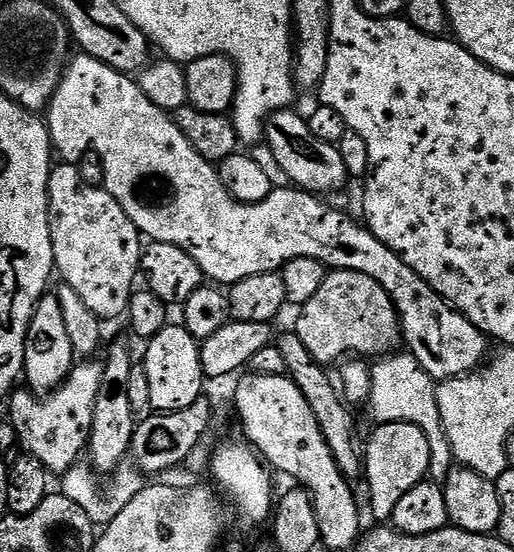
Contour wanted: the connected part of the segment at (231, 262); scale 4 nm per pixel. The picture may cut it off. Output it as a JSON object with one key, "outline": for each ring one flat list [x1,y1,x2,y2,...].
{"outline":[[84,56,82,60,83,73,64,72,45,110,45,124,51,132,51,144,54,152,58,156,60,153,63,156,60,158,67,163,79,163,87,152,99,156,103,164,102,184,107,193,113,195,117,203,121,203,121,211,129,215,144,238,152,237,150,240,160,245,181,247,181,251,188,253,201,267,204,278,223,287,236,285,239,281,262,273,279,273,284,265,295,259,317,259,331,271,344,269,369,275,391,294,399,313,401,337,408,345,406,348,436,382,443,383,464,376,463,364,478,359,485,342,484,334,462,313,438,297,433,287,429,287,429,283,425,283,425,279,421,279,421,275,417,275,409,263,385,247,385,243,381,243,381,239,377,239,370,229,330,209,323,202,326,200,316,194,305,193,294,187,272,188,270,195,256,205,236,201,220,179,218,168,202,157,193,143,189,143,189,139,175,124,172,114,149,103,138,80,110,69,92,57]]}

